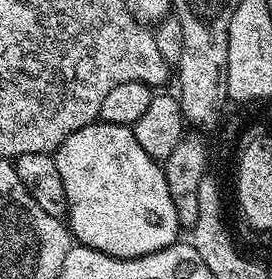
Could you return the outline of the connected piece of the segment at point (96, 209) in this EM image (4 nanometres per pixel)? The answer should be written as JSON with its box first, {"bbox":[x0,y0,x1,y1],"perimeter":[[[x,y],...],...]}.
{"bbox":[52,122,179,258],"perimeter":[[[93,122],[72,132],[52,155],[68,192],[68,229],[81,245],[114,258],[139,258],[179,241],[168,180],[162,166],[140,148],[131,127]]]}

